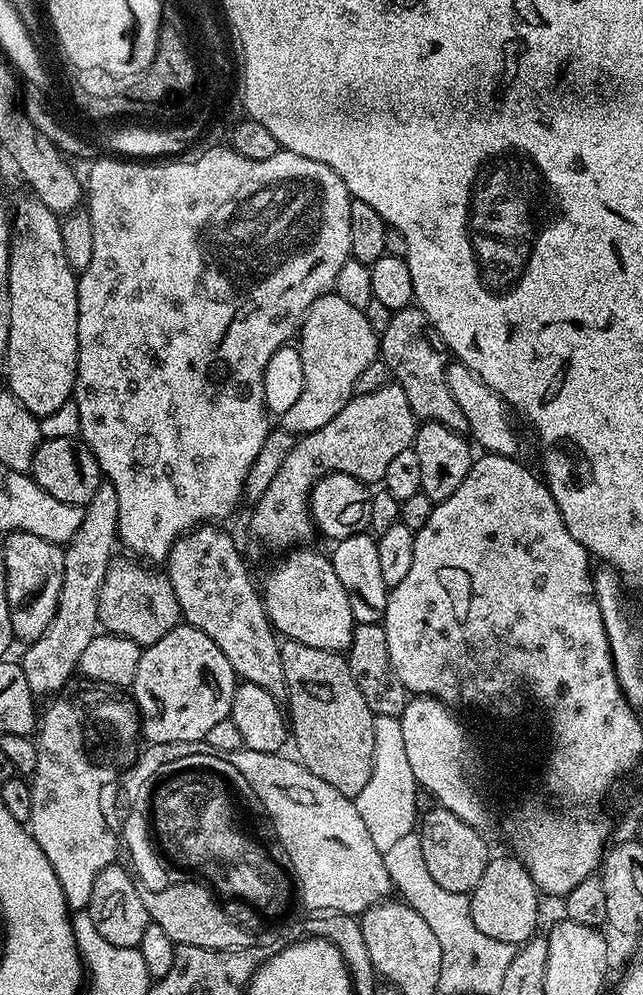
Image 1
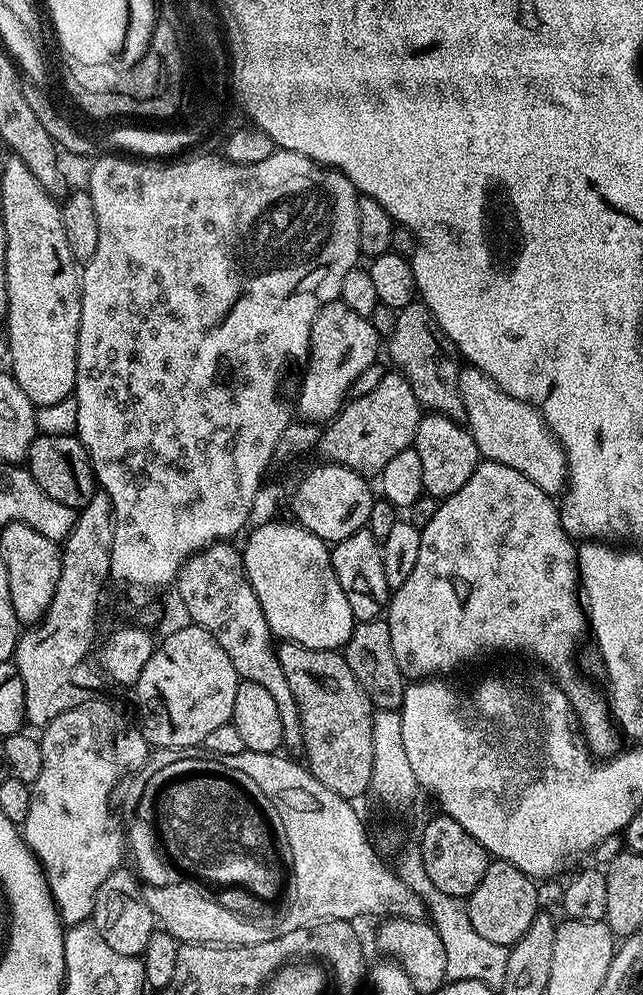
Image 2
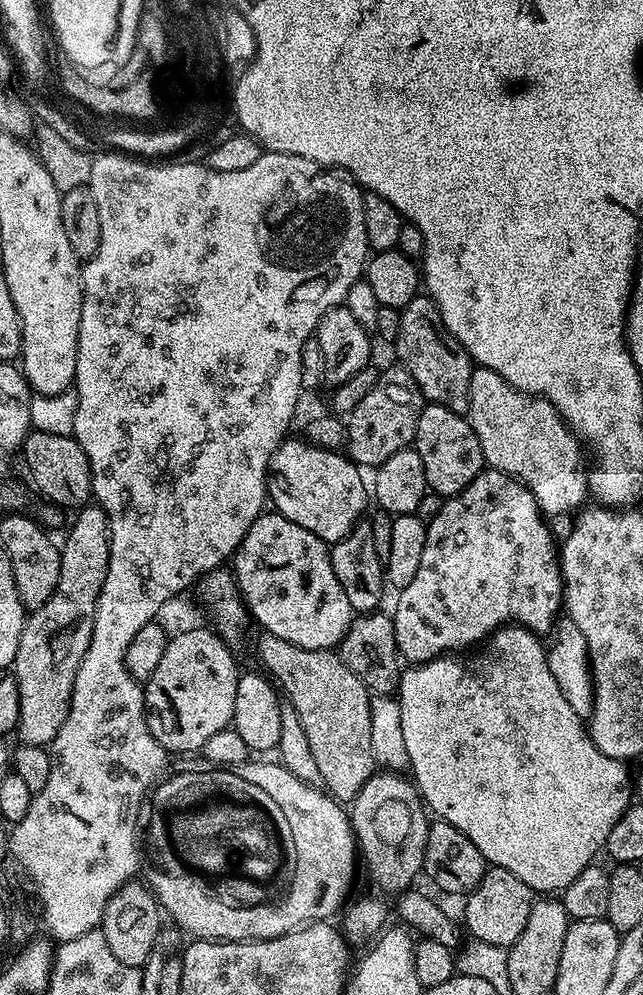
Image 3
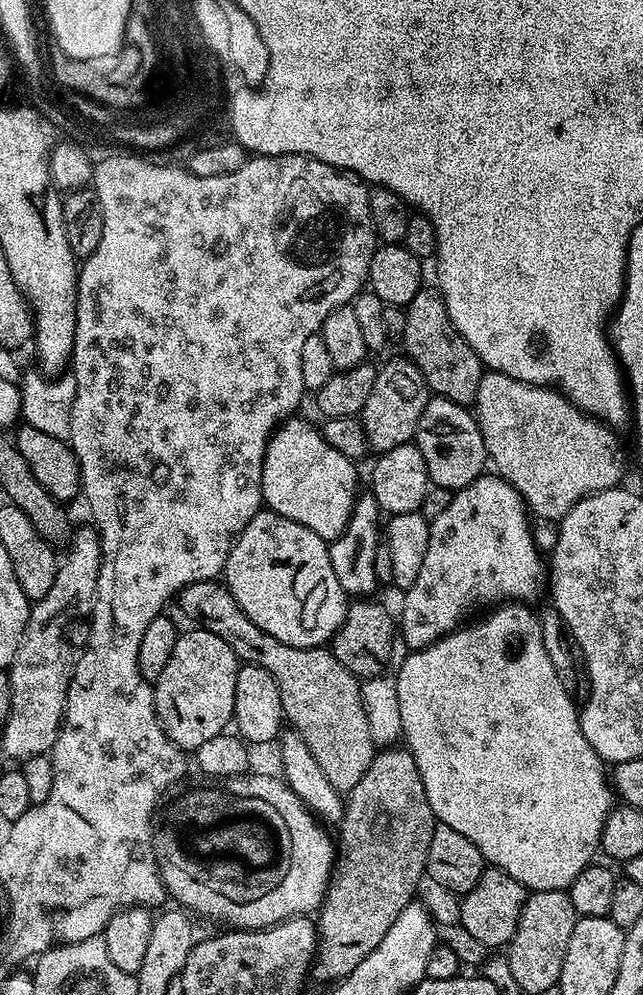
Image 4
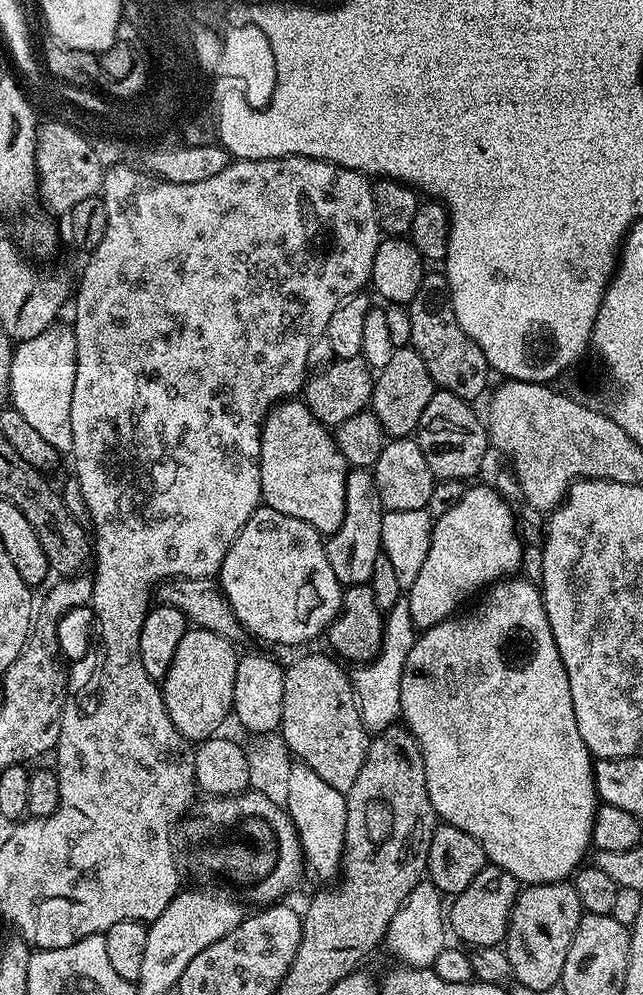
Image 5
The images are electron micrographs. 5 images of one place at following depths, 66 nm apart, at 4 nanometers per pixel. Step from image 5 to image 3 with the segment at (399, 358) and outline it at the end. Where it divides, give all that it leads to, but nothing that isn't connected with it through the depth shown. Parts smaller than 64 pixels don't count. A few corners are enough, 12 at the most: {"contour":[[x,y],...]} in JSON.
{"contour":[[406,369],[379,373],[347,413],[346,455],[368,470],[415,441],[426,403]]}

